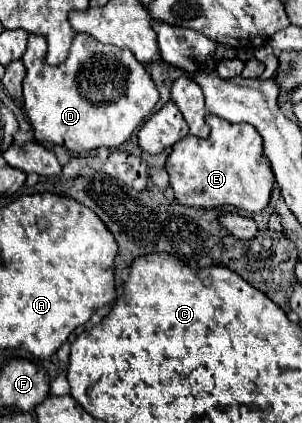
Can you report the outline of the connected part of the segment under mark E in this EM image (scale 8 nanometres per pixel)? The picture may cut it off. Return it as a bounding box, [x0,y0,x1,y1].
[166,114,274,212]

